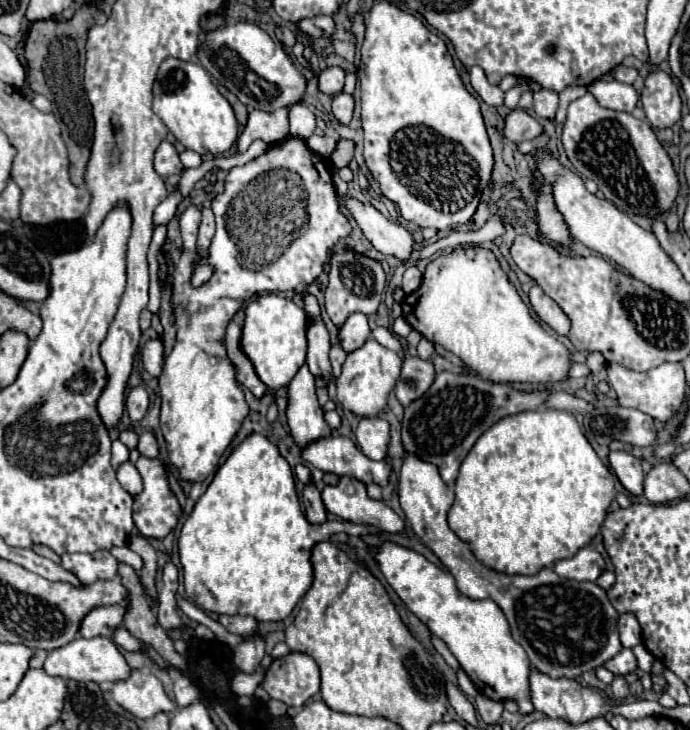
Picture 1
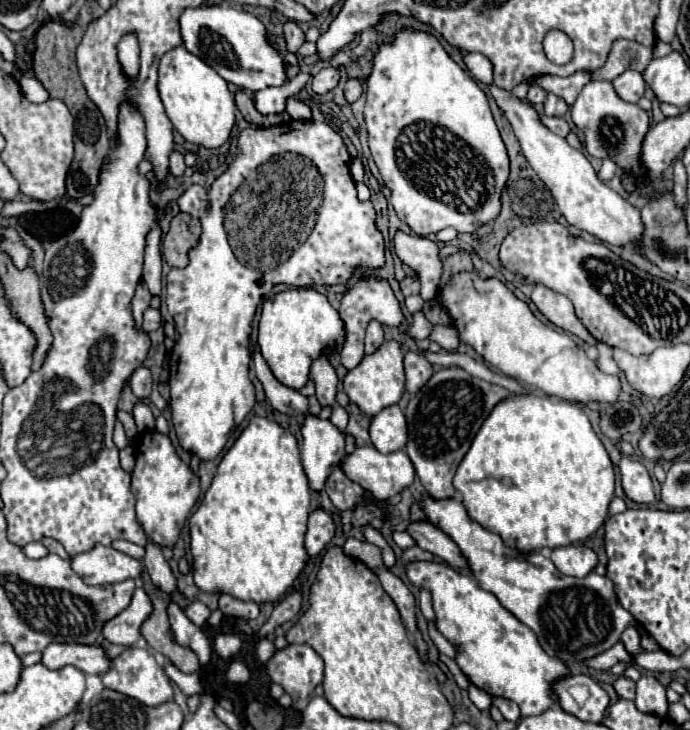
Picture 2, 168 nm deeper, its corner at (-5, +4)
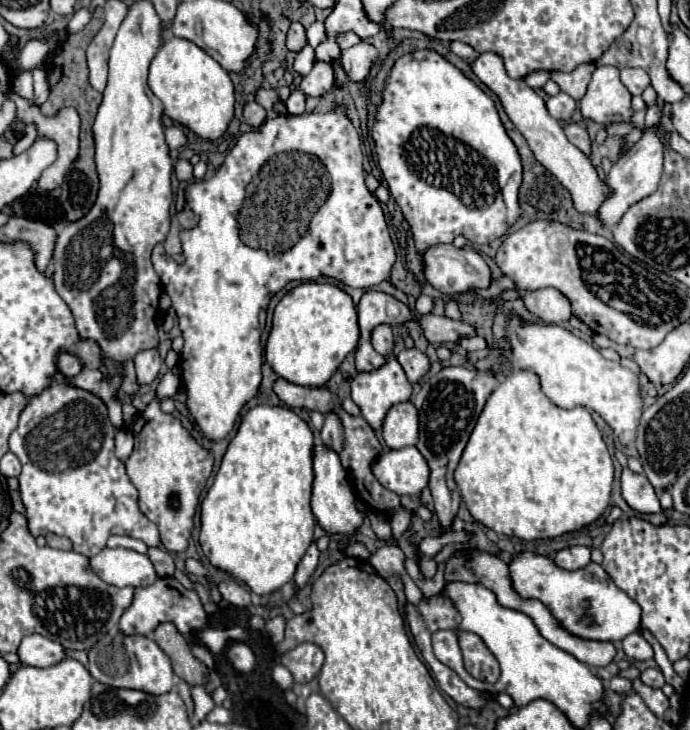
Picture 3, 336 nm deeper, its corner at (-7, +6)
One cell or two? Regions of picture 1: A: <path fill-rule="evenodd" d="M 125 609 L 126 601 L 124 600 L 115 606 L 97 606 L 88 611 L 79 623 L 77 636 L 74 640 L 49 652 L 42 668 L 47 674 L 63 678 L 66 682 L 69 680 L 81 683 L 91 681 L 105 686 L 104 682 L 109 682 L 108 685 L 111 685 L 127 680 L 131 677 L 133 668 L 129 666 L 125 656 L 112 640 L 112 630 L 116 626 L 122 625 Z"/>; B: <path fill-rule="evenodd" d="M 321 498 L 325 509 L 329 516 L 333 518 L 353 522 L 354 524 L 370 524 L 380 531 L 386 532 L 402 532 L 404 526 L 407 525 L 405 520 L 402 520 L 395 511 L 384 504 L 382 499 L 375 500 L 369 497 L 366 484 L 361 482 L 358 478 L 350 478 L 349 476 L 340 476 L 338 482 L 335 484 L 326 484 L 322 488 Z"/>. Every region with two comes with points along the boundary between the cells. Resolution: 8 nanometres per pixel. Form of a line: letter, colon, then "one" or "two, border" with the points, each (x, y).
A: two, border (77, 636), (90, 638), (97, 635), (105, 635), (111, 638)
B: one

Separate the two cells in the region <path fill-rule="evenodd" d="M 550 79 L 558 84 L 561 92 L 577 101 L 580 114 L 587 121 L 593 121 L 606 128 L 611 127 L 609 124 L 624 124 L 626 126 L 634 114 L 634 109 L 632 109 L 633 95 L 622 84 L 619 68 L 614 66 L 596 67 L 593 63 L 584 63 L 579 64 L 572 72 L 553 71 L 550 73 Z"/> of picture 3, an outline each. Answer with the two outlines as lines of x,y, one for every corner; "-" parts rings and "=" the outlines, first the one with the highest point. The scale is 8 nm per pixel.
593,63
579,64
572,72
551,72
550,79
558,84
561,92
568,94
575,101
580,101
595,69
596,65
=
598,66
594,70
586,93
577,107
587,121
610,128
609,124
626,126
632,115
633,95
626,90
619,76
619,68

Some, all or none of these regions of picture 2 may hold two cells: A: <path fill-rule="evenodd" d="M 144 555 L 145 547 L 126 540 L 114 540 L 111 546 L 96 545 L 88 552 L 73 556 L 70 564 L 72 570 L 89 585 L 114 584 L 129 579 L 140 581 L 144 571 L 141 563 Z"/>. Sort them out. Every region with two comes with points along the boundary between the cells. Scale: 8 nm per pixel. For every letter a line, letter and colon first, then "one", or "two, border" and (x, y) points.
A: two, border (110, 547), (125, 553), (140, 560)

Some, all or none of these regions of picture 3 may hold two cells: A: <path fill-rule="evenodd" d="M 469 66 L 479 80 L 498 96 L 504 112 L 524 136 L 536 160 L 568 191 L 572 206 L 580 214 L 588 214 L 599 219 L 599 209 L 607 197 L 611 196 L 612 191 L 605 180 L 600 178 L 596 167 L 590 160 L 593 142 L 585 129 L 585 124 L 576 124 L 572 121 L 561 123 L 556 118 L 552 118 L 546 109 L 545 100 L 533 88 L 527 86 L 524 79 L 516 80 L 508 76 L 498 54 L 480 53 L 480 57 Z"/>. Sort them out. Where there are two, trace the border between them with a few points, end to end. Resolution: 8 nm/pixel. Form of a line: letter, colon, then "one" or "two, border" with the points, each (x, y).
A: two, border (563, 123), (561, 126), (563, 134), (589, 155)

